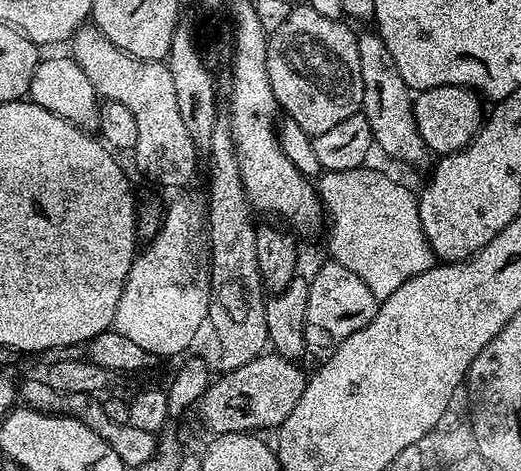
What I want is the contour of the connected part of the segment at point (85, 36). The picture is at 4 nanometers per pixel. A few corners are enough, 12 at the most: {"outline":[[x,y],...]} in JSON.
{"outline":[[94,25],[70,58],[100,100],[137,121],[133,158],[159,187],[185,186],[197,148],[166,62],[125,53]]}

